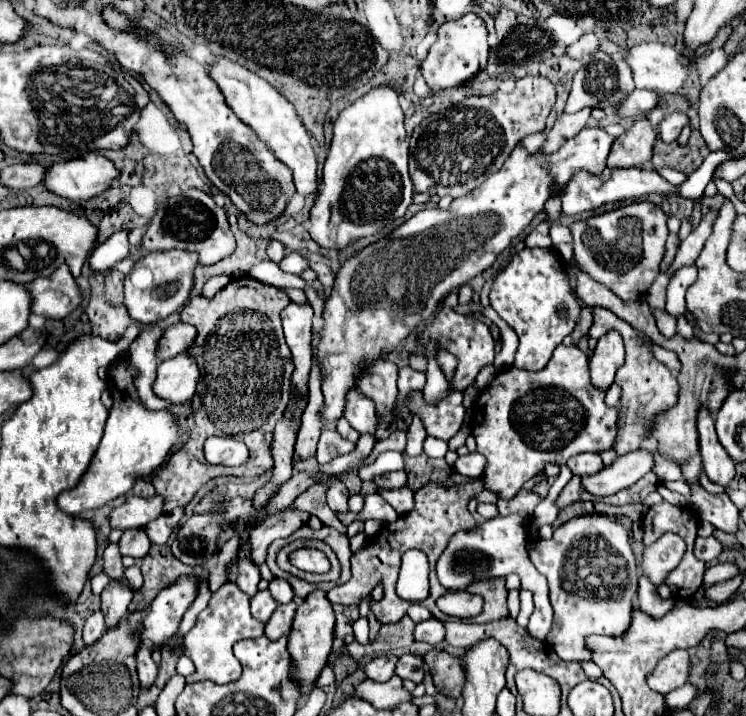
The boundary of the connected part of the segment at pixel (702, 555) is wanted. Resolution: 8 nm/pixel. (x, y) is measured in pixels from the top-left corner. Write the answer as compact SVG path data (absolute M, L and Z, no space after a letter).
M709 536L709 538L697 538L695 542L695 556L703 562L711 562L715 558L721 556L723 552L723 544L715 538L715 536Z

